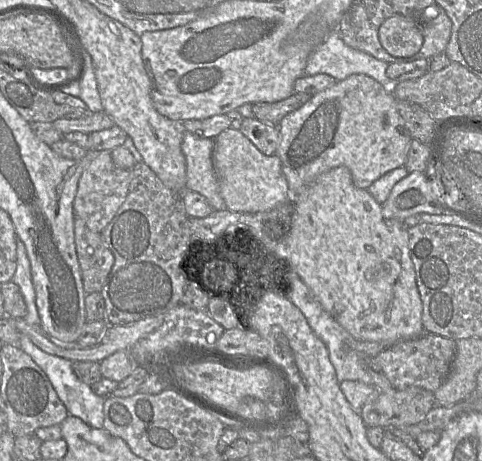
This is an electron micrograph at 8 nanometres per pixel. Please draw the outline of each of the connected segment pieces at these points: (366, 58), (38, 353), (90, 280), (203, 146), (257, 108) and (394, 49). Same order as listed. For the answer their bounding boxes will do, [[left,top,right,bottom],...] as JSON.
[[305,30,394,93],[19,335,104,429],[74,218,114,294],[181,131,226,211],[252,92,313,126],[378,14,423,58]]

